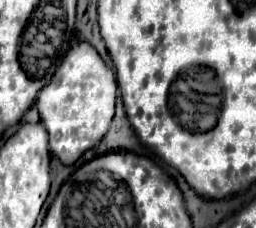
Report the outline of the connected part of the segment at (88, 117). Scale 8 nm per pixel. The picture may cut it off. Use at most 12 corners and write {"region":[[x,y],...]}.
{"region":[[75,43],[37,95],[49,149],[75,163],[107,133],[117,79]]}

